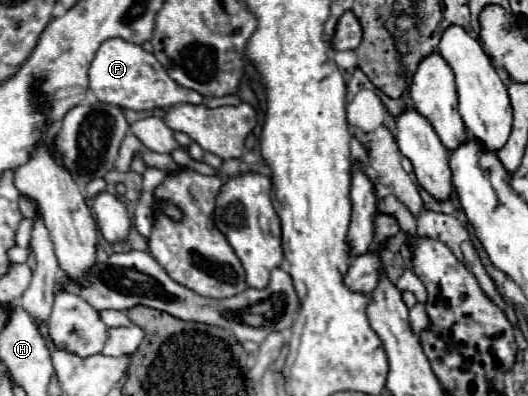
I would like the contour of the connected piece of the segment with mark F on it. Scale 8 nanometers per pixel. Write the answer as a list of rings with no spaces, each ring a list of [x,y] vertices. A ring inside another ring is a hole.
[[[119,37],[107,39],[95,53],[95,59],[89,65],[89,89],[99,101],[133,111],[173,107],[177,103],[203,103],[203,97],[199,93],[173,81],[153,53],[147,53],[139,45],[127,43]]]

